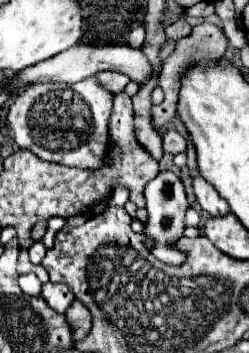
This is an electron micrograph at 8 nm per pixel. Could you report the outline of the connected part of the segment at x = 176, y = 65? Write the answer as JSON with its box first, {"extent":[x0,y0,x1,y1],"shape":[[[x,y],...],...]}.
{"extent":[153,23,229,129],"shape":[[[197,23],[197,25],[193,27],[193,31],[191,31],[187,37],[183,37],[183,39],[177,41],[175,51],[165,59],[163,69],[161,69],[161,73],[159,73],[159,87],[161,87],[163,93],[165,93],[165,101],[163,101],[161,105],[155,105],[155,107],[153,107],[155,127],[161,129],[165,123],[173,121],[175,115],[177,115],[175,107],[177,107],[177,95],[179,95],[179,79],[181,79],[181,73],[183,73],[189,65],[195,65],[195,63],[213,63],[213,61],[223,59],[225,49],[227,49],[227,43],[229,43],[229,41],[227,41],[223,29],[217,27],[217,25],[213,25],[213,23]]]}

